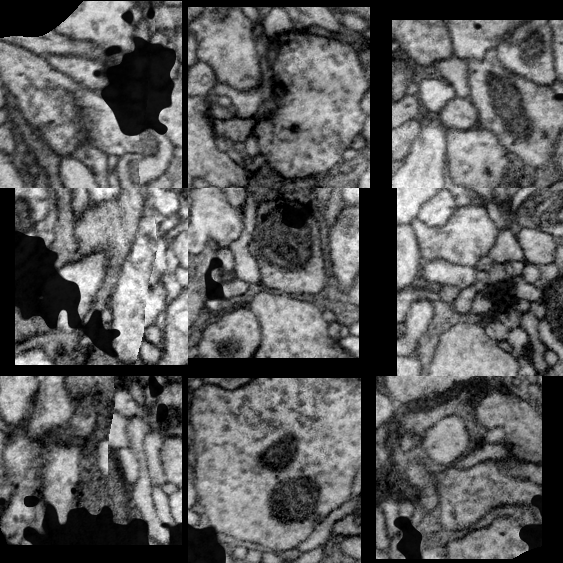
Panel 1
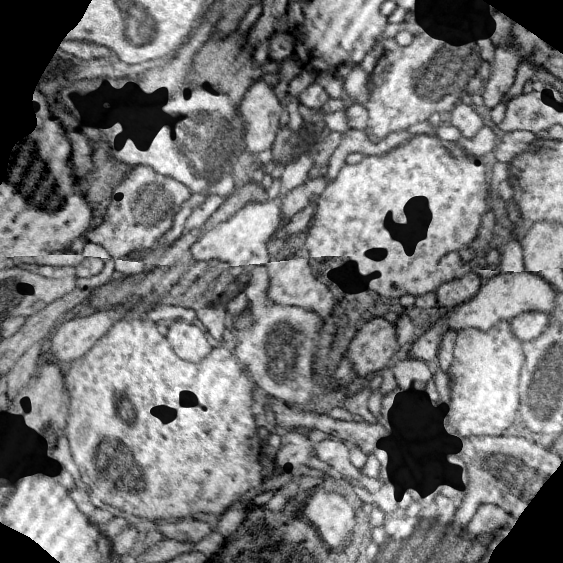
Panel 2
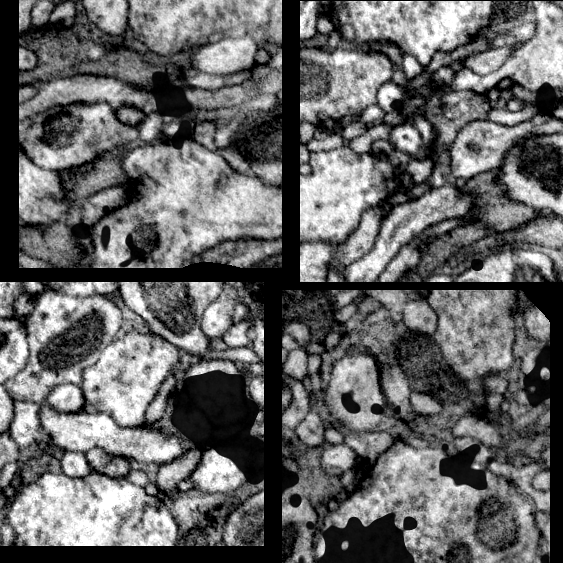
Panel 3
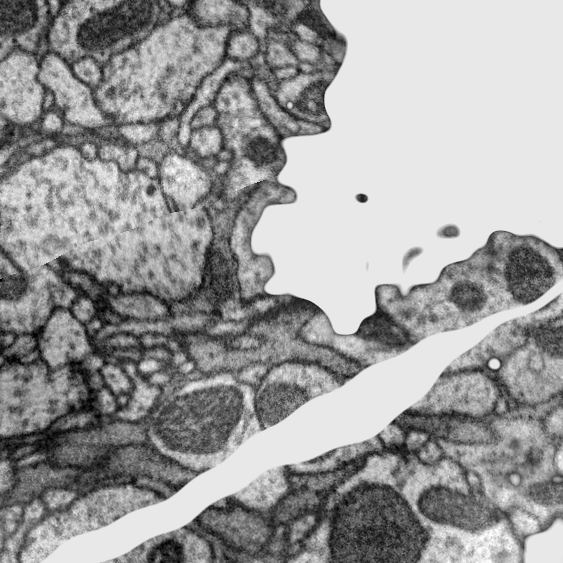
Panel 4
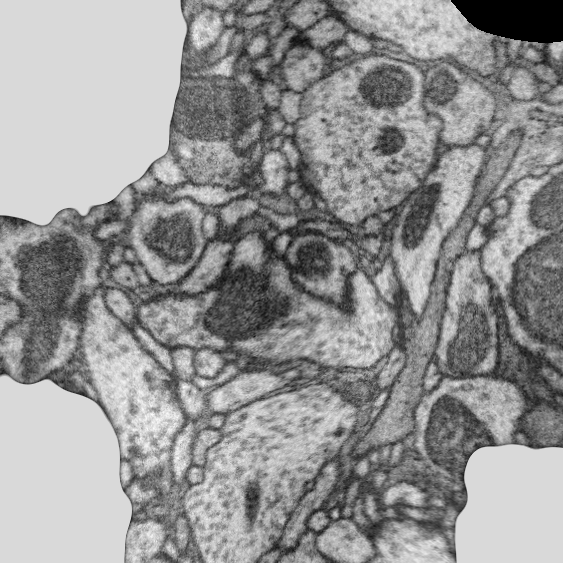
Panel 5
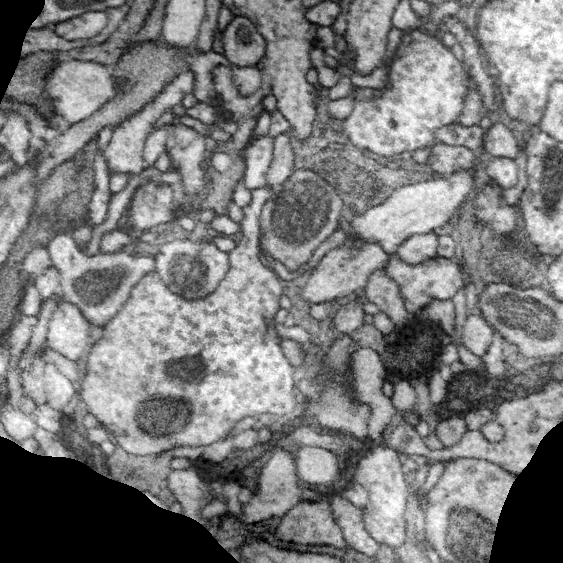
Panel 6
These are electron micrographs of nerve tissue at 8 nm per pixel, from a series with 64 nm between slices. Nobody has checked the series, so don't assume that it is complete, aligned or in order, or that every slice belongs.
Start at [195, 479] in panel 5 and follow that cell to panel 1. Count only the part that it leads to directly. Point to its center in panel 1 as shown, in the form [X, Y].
[407, 109]

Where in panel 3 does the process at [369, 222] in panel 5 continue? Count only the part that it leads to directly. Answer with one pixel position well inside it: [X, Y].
[109, 11]

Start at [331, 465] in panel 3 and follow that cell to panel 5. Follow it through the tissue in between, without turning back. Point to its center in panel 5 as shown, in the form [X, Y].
[275, 167]

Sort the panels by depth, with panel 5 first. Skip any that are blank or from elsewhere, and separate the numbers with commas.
5, 4, 2, 3, 1, 6

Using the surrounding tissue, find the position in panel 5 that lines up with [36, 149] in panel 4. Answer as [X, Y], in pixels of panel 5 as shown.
[183, 525]

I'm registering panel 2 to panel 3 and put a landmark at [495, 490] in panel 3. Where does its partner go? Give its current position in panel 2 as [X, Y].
[146, 501]

